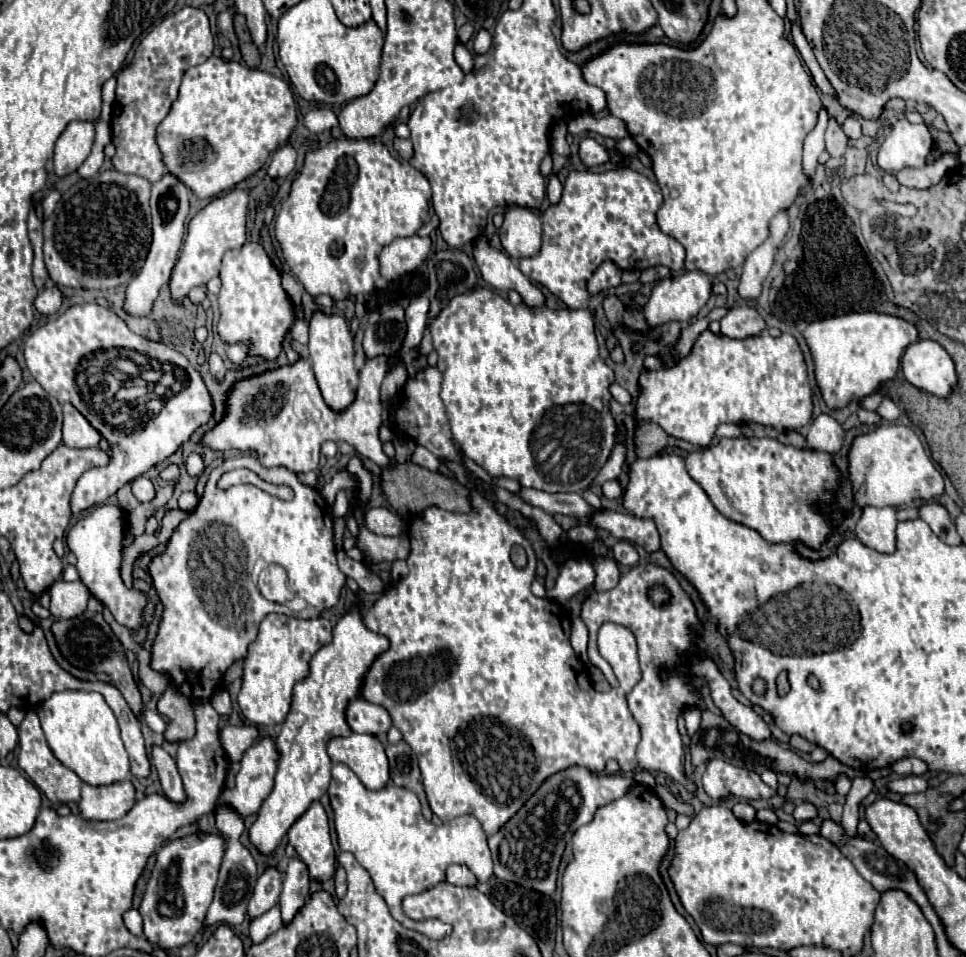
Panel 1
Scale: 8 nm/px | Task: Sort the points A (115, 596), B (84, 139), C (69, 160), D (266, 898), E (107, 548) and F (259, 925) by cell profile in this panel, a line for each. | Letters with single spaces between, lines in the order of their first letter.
A E
B C
D
F

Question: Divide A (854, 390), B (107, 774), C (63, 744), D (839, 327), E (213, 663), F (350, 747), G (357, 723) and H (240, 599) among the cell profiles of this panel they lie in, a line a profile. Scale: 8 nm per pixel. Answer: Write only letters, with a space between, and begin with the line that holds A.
A D
B C
E H
F
G

